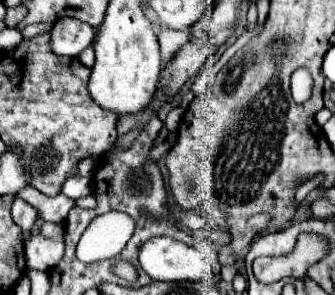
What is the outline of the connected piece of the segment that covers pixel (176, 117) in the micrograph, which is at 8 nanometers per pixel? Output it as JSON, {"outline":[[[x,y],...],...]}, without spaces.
{"outline":[[[179,106],[169,112],[167,119],[164,122],[165,127],[170,133],[176,132],[179,124],[182,121],[184,109]]]}

